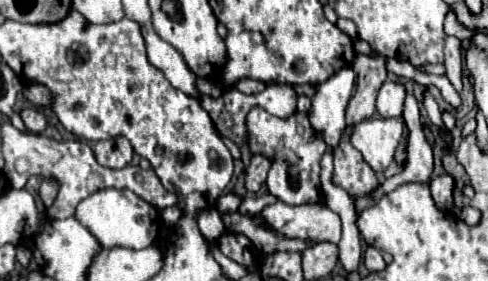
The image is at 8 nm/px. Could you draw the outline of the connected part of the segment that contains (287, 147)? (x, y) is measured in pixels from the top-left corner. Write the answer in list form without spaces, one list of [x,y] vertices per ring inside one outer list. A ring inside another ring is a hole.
[[[252,110],[248,114],[248,146],[252,154],[264,154],[272,158],[272,168],[266,180],[268,192],[280,202],[290,206],[318,204],[320,202],[320,158],[332,151],[324,140],[318,140],[310,124],[298,124],[296,116],[278,118],[264,110]]]

